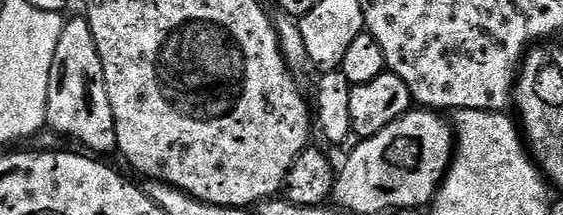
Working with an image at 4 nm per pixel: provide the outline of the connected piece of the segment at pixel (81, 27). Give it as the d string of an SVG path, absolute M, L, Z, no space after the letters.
M86 18L68 19L61 30L61 38L57 38L57 54L53 54L53 66L49 70L49 94L47 95L46 127L52 128L59 136L68 136L69 139L76 140L80 144L78 145L80 149L91 154L116 151L113 110L109 106L109 94L103 77L105 60L102 55L99 57L99 47L101 47L100 41L93 38L93 30Z

